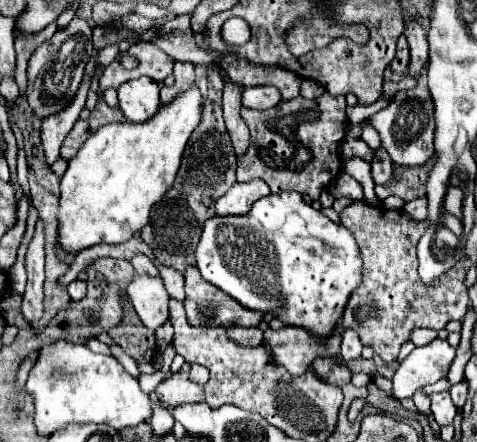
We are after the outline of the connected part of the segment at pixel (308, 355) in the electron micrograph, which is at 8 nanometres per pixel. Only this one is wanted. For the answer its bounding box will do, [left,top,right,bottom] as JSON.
[263,327,345,375]

